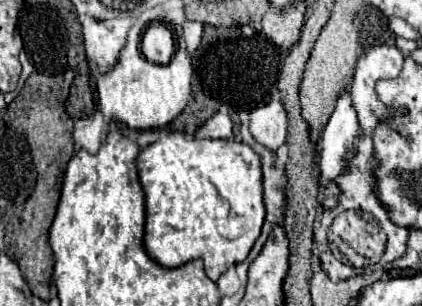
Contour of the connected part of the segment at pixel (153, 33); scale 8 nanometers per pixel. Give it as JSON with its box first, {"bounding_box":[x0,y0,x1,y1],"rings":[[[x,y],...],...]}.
{"bounding_box":[140,22,176,62],"rings":[[[152,22],[142,36],[140,50],[146,60],[168,62],[176,52],[174,30],[166,22]]]}

